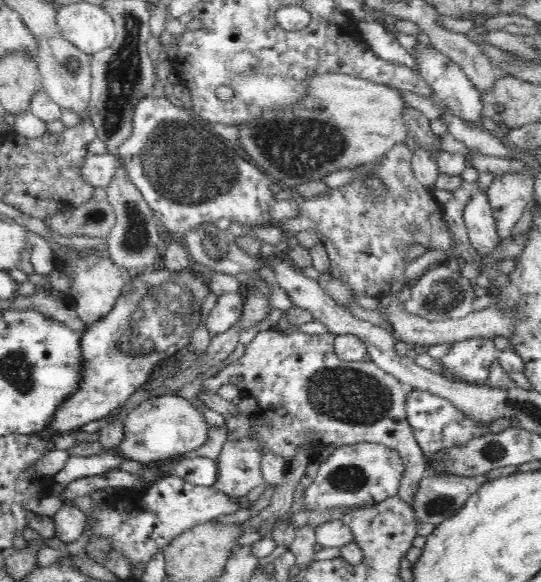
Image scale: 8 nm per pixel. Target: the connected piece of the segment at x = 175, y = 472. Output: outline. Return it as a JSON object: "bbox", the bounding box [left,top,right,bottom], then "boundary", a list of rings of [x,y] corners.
{"bbox":[168,458,217,487],"boundary":[[[173,458],[168,474],[196,486],[212,487],[216,484],[217,461],[208,458]]]}

